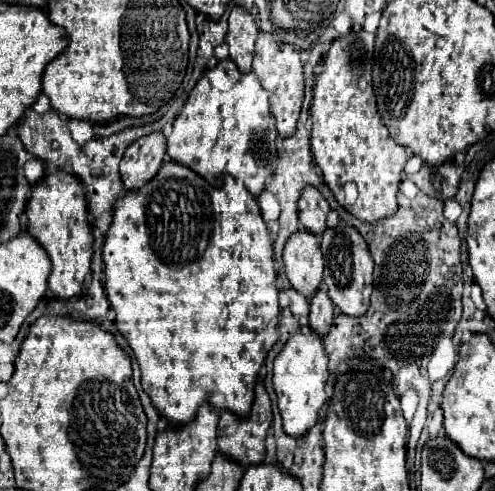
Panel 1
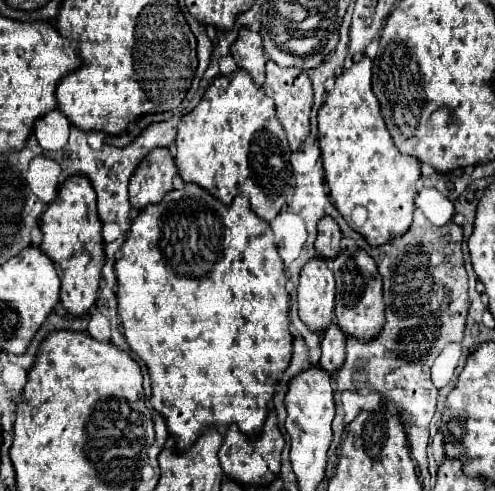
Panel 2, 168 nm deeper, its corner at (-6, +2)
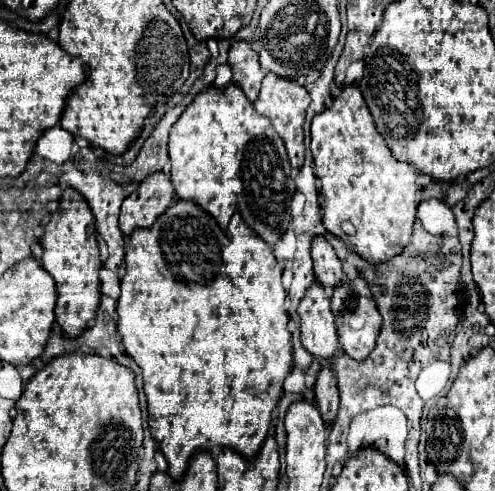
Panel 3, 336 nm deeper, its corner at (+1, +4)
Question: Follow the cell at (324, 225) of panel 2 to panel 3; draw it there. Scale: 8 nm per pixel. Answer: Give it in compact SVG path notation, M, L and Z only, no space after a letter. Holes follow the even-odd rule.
M317 236L313 240L313 266L315 266L315 276L321 286L335 288L337 284L343 282L343 270L341 270L341 260L335 256L333 246Z

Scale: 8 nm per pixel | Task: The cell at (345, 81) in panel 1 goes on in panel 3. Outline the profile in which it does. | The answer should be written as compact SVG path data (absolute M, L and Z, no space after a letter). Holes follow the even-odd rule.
M349 84L333 100L331 108L313 118L311 152L323 194L323 226L341 238L369 264L383 264L397 256L411 240L417 196L417 170L397 162L383 136L377 132L369 108L355 84ZM344 222L355 226L353 236L343 234Z

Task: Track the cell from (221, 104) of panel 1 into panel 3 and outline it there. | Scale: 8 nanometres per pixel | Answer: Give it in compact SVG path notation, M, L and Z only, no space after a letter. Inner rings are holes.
M237 84L225 86L221 92L217 88L209 88L195 96L193 104L187 106L187 110L171 128L169 158L175 196L179 200L193 200L199 208L205 208L205 212L209 212L217 220L217 224L221 224L221 228L229 224L235 212L241 212L245 224L271 246L275 246L287 232L291 224L295 180L283 140L273 130L269 118L255 112L253 104Z

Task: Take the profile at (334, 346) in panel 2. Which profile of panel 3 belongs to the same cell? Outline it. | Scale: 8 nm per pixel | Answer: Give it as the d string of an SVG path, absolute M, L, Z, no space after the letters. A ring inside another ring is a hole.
M325 366L319 374L319 380L315 384L315 402L319 406L319 412L327 424L333 424L339 410L339 390L337 390L337 378L333 376L331 366Z

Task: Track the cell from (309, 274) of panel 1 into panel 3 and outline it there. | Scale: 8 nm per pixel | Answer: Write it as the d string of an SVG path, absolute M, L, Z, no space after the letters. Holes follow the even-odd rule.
M315 282L297 308L301 318L301 344L311 356L321 360L331 360L339 354L331 296L331 288L323 288Z

